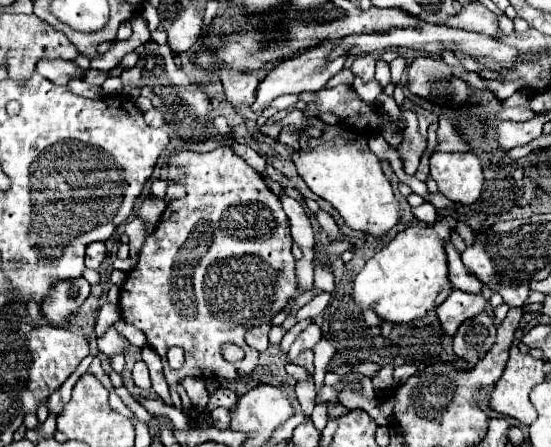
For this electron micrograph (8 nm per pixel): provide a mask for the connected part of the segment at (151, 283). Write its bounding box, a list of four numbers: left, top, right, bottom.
[120,145,296,387]

